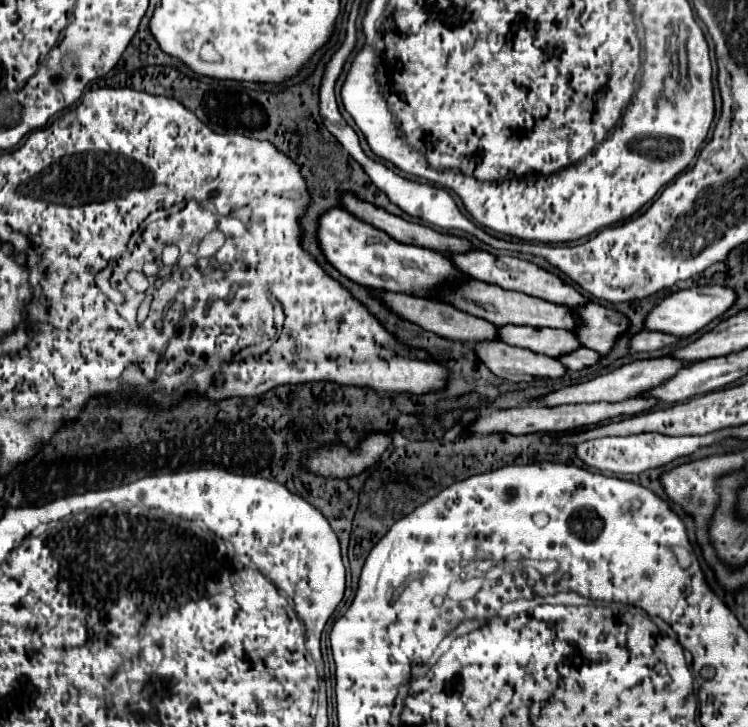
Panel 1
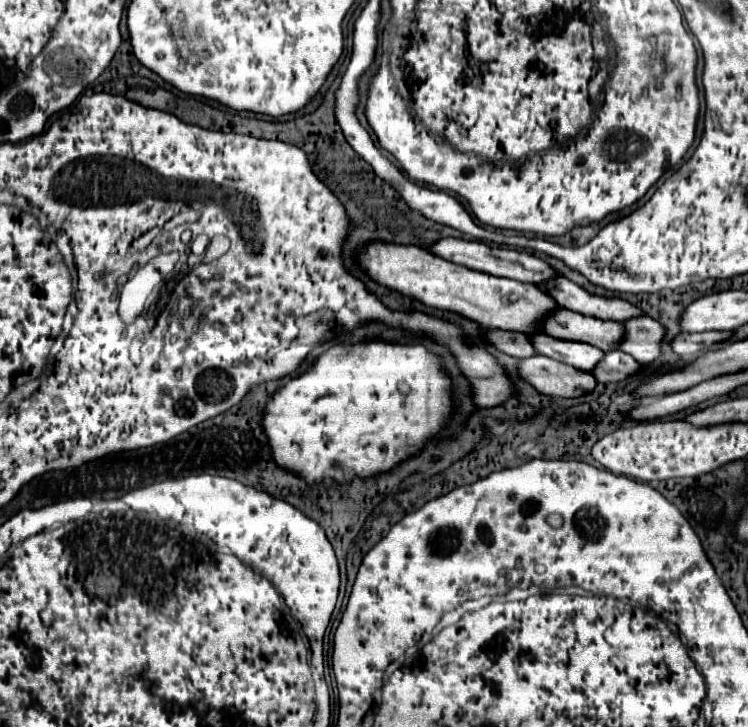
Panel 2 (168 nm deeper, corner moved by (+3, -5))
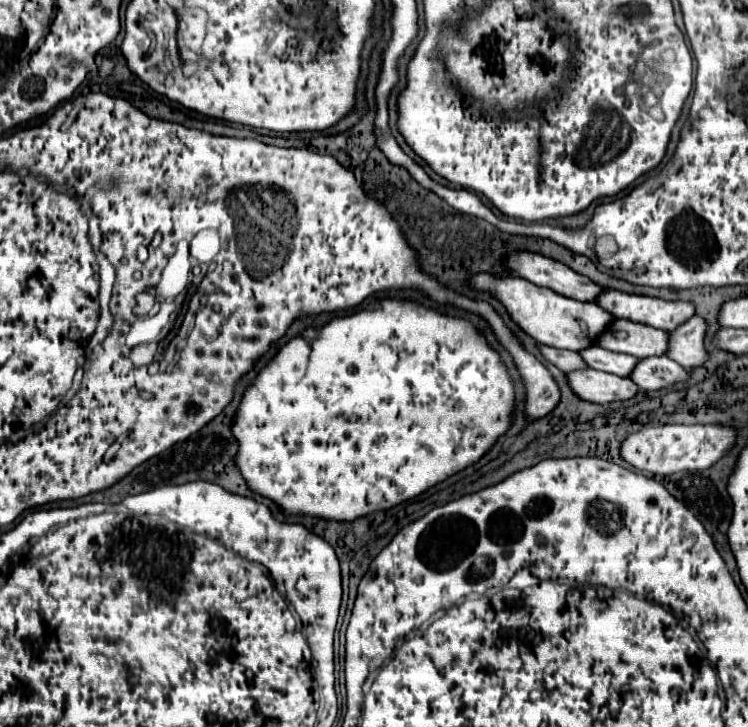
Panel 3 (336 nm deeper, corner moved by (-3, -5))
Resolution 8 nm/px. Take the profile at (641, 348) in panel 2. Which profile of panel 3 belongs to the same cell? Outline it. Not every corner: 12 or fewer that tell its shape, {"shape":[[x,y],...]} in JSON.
{"shape":[[697,315],[669,331],[665,357],[701,365],[705,321]]}

